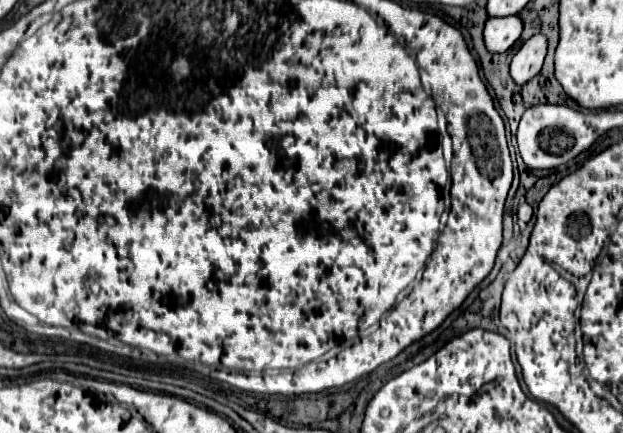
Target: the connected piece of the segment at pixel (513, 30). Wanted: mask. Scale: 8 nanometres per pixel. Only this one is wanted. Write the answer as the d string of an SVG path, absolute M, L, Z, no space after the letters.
M504 16L504 18L488 18L484 28L484 42L490 52L506 52L516 44L524 28L520 16Z

